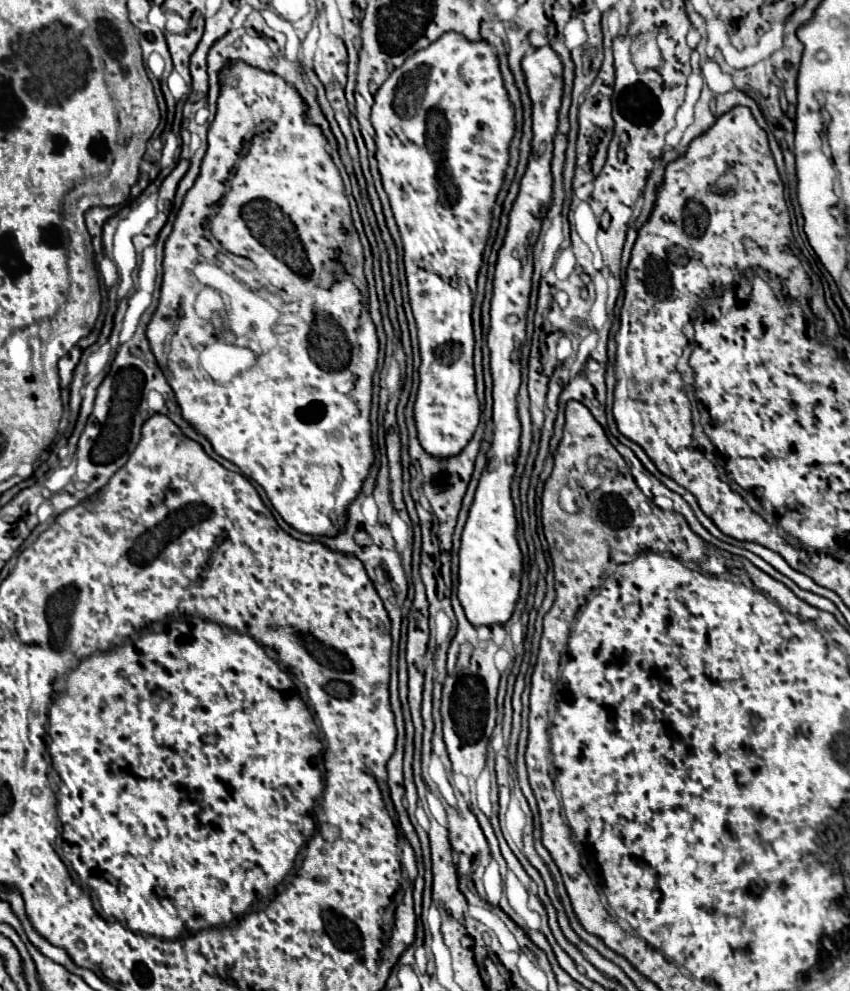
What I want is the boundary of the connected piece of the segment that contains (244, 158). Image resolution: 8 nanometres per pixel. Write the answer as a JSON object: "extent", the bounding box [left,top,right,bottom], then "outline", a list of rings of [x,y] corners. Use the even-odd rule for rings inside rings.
{"extent":[145,62,379,538],"outline":[[[229,62],[227,66],[223,66],[223,70],[219,72],[219,84],[221,84],[221,92],[219,92],[219,98],[217,98],[217,116],[215,116],[215,120],[213,120],[213,124],[209,126],[209,146],[207,146],[207,152],[205,152],[205,156],[203,156],[203,162],[201,162],[201,172],[199,172],[199,178],[195,180],[195,184],[191,186],[191,190],[185,194],[185,198],[183,198],[183,204],[181,204],[181,210],[179,210],[179,214],[177,214],[177,220],[175,220],[175,224],[173,224],[173,232],[169,234],[169,238],[167,238],[167,242],[165,242],[165,256],[163,256],[163,284],[161,284],[161,298],[159,298],[159,304],[157,304],[157,310],[155,310],[155,314],[153,314],[153,318],[151,318],[151,322],[147,324],[147,332],[145,332],[145,336],[147,336],[147,340],[149,340],[149,346],[151,346],[151,352],[153,352],[153,356],[155,356],[155,360],[157,360],[157,364],[159,364],[159,368],[161,368],[161,372],[165,374],[165,378],[167,378],[167,382],[169,382],[169,386],[173,388],[173,394],[175,394],[175,398],[177,398],[177,404],[179,404],[179,408],[181,408],[181,416],[183,416],[183,420],[185,422],[189,422],[191,424],[191,428],[197,432],[197,434],[201,434],[201,436],[205,436],[209,442],[211,442],[211,446],[213,446],[213,450],[219,454],[219,456],[223,456],[225,460],[229,460],[229,462],[233,462],[235,466],[239,466],[239,470],[243,472],[243,476],[247,476],[249,480],[253,480],[253,482],[257,482],[259,486],[263,486],[263,490],[267,492],[267,498],[269,498],[269,502],[273,504],[273,508],[281,514],[281,518],[289,524],[289,526],[293,526],[295,530],[299,530],[301,534],[309,534],[309,536],[331,536],[331,538],[335,538],[335,536],[339,536],[343,530],[345,530],[345,524],[347,524],[347,510],[349,510],[349,506],[351,506],[351,502],[359,496],[359,492],[361,492],[361,486],[363,486],[363,480],[367,478],[367,474],[369,474],[369,468],[371,468],[371,464],[375,462],[375,454],[373,454],[373,442],[371,442],[371,426],[369,426],[369,410],[371,410],[371,380],[373,380],[373,374],[375,374],[375,368],[377,368],[377,352],[379,352],[379,340],[377,340],[377,332],[375,332],[375,324],[373,324],[373,320],[371,320],[371,316],[369,316],[369,298],[367,298],[367,280],[365,280],[365,274],[363,274],[363,262],[365,262],[365,258],[363,258],[363,246],[361,246],[361,242],[359,242],[359,236],[357,236],[357,230],[355,230],[355,226],[353,226],[353,220],[351,220],[351,212],[349,212],[349,202],[347,202],[347,198],[345,198],[345,192],[343,192],[343,180],[341,180],[341,176],[339,176],[339,170],[337,170],[337,166],[333,164],[333,160],[331,160],[331,156],[329,156],[329,152],[325,150],[325,146],[327,146],[327,138],[323,136],[323,132],[321,132],[321,128],[319,126],[315,126],[315,124],[309,124],[307,122],[307,102],[301,98],[301,94],[295,90],[295,86],[291,86],[289,82],[285,82],[281,76],[277,76],[277,74],[273,74],[273,72],[265,72],[265,70],[259,70],[259,68],[253,68],[253,66],[249,66],[249,64],[245,64],[245,62]],[[265,122],[273,122],[271,124],[271,128],[269,130],[263,130],[265,128]],[[249,144],[249,150],[243,154],[243,148]],[[231,174],[231,186],[229,186],[229,190],[227,190],[227,194],[225,194],[225,176],[229,176]],[[205,220],[207,220],[206,225],[208,226],[210,231],[213,232],[213,236],[218,243],[221,243],[221,246],[227,250],[227,252],[231,252],[231,254],[235,254],[235,256],[241,256],[243,258],[247,258],[247,260],[251,260],[253,262],[253,266],[255,266],[255,270],[243,270],[243,268],[239,268],[239,266],[235,266],[233,264],[233,268],[231,268],[231,272],[251,290],[251,292],[255,292],[257,296],[261,296],[261,298],[265,298],[267,302],[271,302],[273,304],[273,308],[277,308],[279,322],[278,325],[285,326],[286,329],[283,331],[279,338],[277,338],[277,348],[273,348],[273,350],[269,350],[269,352],[265,352],[265,354],[259,356],[259,361],[257,362],[257,366],[253,366],[249,372],[241,372],[241,374],[235,374],[233,376],[233,380],[229,380],[229,382],[215,382],[205,370],[203,370],[203,366],[199,364],[199,354],[201,354],[201,350],[207,346],[207,342],[211,342],[211,324],[207,324],[207,320],[201,320],[197,314],[195,314],[195,310],[193,310],[193,304],[195,304],[195,298],[197,298],[197,292],[199,292],[199,288],[195,288],[195,276],[193,276],[193,268],[197,266],[197,250],[213,250],[213,246],[211,246],[211,242],[203,236],[203,224],[205,224]]]}

